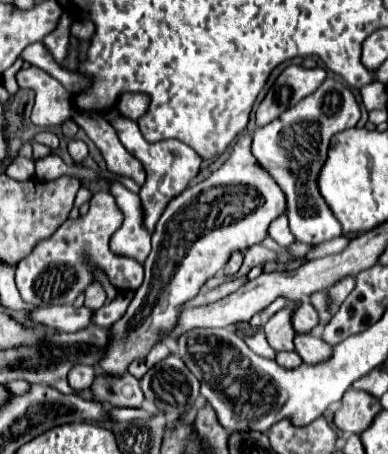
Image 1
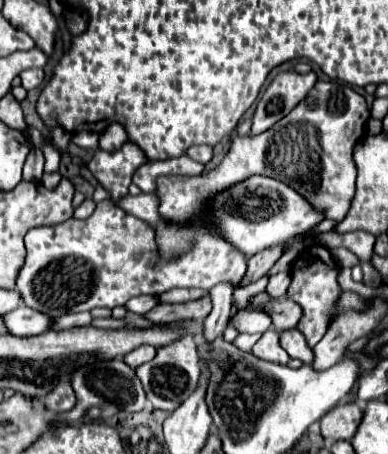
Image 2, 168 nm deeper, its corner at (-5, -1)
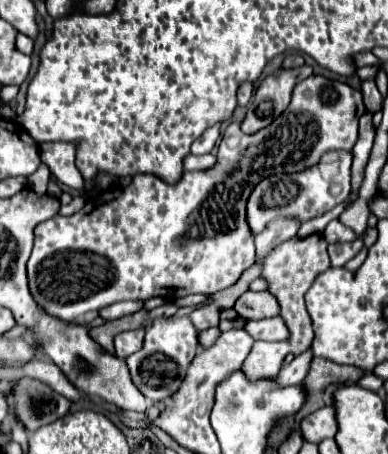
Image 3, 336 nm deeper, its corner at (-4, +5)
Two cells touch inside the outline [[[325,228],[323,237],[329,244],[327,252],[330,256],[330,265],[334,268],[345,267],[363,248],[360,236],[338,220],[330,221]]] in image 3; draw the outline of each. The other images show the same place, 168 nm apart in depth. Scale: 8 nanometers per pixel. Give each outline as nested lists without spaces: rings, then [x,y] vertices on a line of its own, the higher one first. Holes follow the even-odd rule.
[[[333,220],[326,225],[323,231],[323,237],[328,244],[352,242],[360,236],[356,235],[352,229],[343,225],[341,221]]]
[[[357,238],[352,242],[333,243],[327,247],[330,256],[330,265],[334,268],[345,267],[345,265],[356,256],[363,248],[361,238]]]

